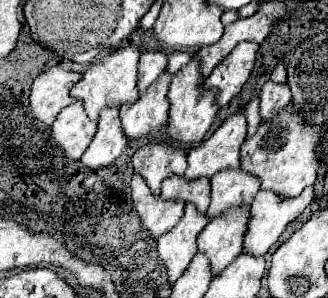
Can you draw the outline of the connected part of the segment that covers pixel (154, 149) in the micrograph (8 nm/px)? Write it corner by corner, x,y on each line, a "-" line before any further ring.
148,143
134,151
132,155
134,171
138,171
154,195
160,195
160,183
170,175
184,175
186,171
186,151
180,145

